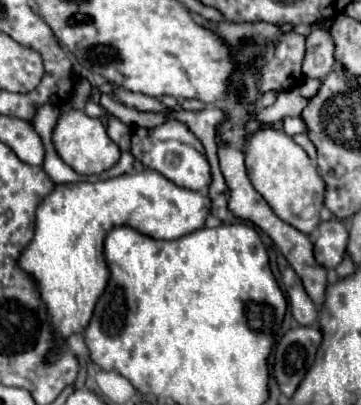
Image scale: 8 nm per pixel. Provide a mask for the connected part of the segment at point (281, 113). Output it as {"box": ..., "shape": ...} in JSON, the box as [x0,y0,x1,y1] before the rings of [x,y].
{"box":[256,88,308,124],"shape":[[[298,88],[284,90],[278,94],[278,100],[272,106],[256,112],[256,120],[262,124],[276,124],[288,116],[300,116],[300,112],[304,110],[306,104],[308,104],[308,100],[300,96]]]}

